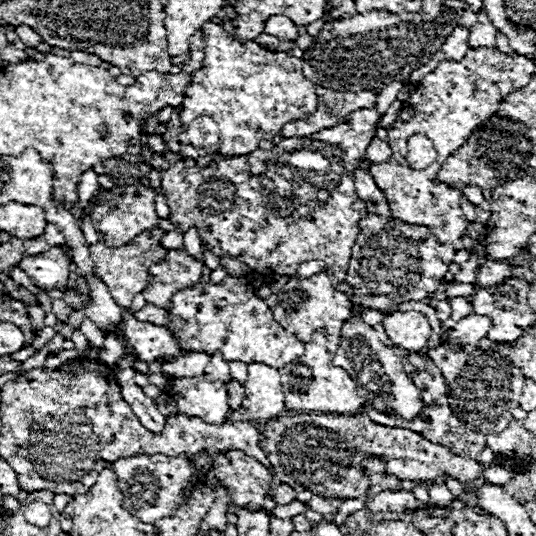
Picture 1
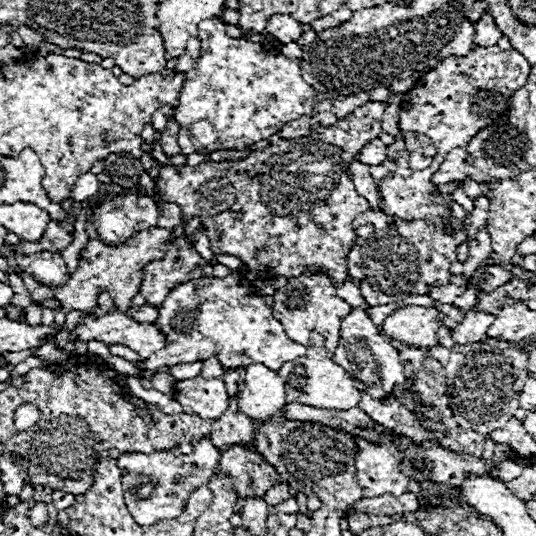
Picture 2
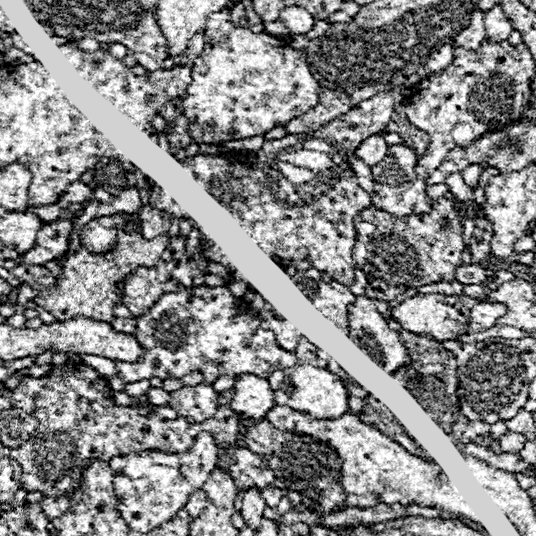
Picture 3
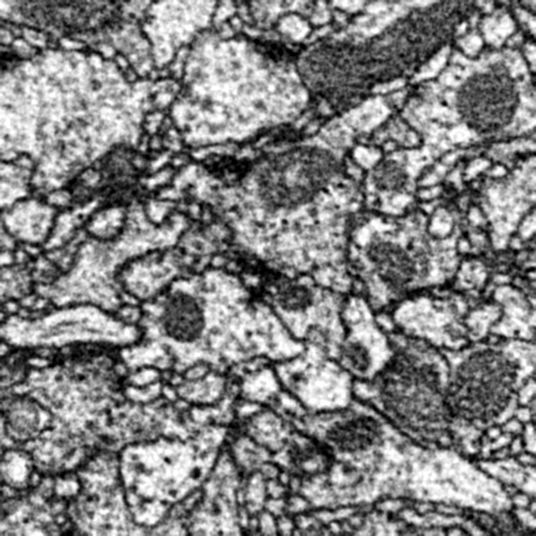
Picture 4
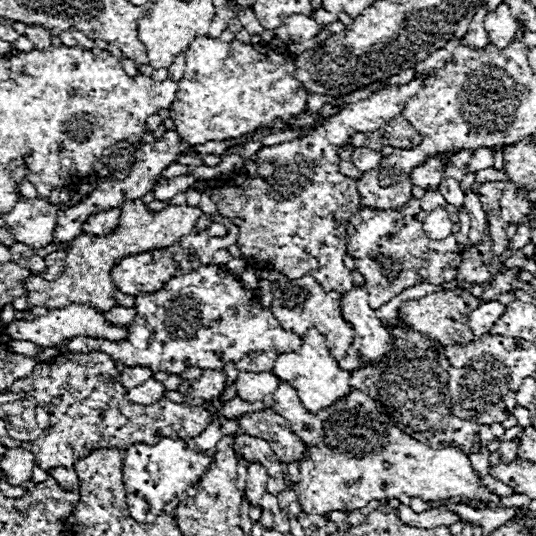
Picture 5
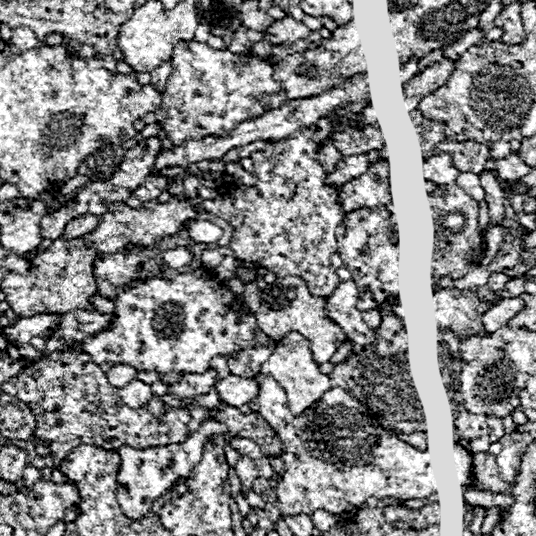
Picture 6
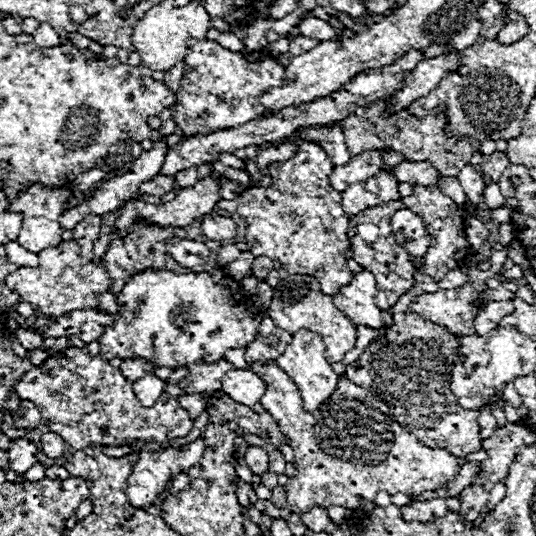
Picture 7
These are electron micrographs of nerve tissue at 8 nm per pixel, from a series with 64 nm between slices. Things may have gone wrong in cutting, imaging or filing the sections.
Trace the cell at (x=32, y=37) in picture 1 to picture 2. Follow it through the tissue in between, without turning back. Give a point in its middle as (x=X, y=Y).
(x=31, y=39)

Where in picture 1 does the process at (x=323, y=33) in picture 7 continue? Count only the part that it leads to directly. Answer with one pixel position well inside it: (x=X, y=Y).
(x=282, y=27)

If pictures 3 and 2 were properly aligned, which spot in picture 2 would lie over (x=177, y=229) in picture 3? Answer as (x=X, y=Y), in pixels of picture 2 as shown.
(x=188, y=219)

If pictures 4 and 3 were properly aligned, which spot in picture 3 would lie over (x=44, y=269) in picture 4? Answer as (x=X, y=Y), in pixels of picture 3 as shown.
(x=34, y=278)

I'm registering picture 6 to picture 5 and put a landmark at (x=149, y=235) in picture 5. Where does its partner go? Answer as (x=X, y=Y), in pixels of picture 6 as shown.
(x=134, y=238)

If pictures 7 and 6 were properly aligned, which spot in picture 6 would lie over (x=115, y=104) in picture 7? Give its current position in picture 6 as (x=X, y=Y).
(x=99, y=107)

